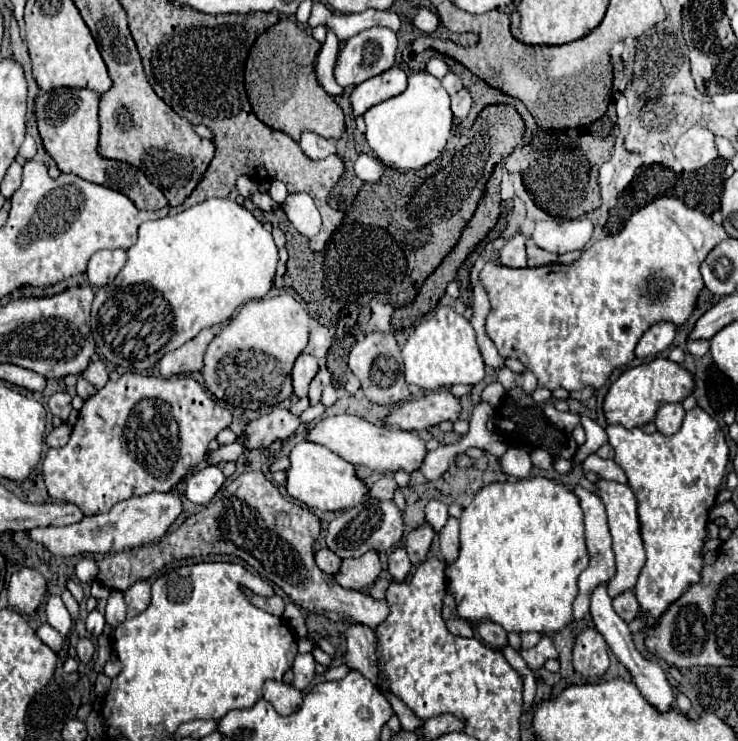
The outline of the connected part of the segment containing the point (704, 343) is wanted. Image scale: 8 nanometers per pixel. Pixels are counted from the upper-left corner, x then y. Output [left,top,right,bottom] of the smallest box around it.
[687,339,711,357]

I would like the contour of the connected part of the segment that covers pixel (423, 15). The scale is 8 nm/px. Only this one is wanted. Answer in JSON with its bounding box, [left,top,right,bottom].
[413,7,439,33]

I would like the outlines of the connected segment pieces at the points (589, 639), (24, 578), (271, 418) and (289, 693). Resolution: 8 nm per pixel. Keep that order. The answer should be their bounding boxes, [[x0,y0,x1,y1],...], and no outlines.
[[573,627,609,677],[7,567,47,617],[245,407,301,451],[263,681,303,715]]

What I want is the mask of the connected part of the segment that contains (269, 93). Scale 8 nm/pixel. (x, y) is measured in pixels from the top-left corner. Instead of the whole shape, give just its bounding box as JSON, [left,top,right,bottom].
[245,17,345,141]

